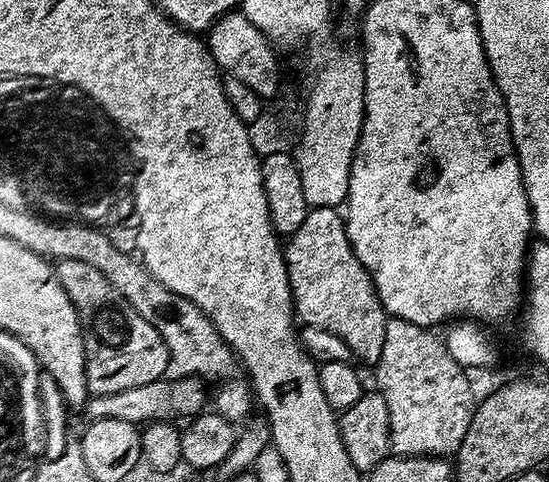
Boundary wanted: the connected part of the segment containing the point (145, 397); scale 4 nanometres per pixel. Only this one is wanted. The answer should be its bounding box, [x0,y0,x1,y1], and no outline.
[84,376,204,427]

